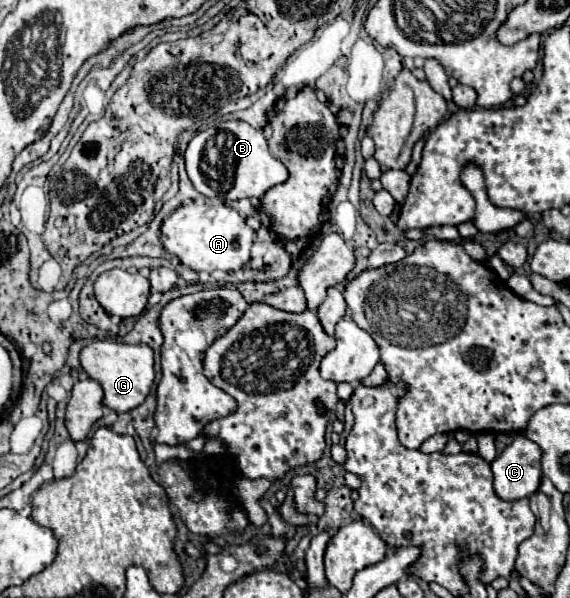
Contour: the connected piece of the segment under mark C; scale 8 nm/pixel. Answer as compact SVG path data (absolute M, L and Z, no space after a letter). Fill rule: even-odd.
M517 435L491 463L493 487L503 501L531 497L541 481L541 449L531 439Z

